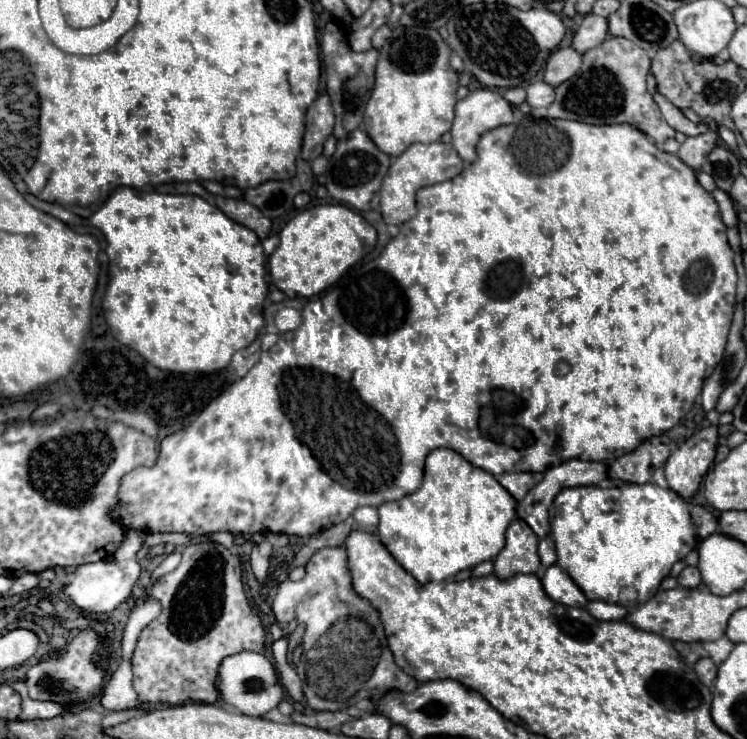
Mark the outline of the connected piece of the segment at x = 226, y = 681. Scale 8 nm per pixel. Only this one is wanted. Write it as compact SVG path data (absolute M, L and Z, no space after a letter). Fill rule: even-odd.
M241 651L231 657L225 657L219 669L217 687L229 705L239 709L243 715L251 715L251 717L265 715L269 709L277 707L279 701L285 697L283 685L279 683L273 663L265 655L253 651Z

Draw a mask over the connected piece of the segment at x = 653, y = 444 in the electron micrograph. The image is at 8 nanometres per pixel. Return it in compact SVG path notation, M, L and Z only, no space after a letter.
M659 435L651 441L643 441L639 449L625 453L609 465L609 477L627 483L647 483L657 467L661 467L669 457L669 437Z

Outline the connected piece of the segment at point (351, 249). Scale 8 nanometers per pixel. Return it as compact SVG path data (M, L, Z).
M325 203L325 205L317 205L317 207L311 207L311 209L305 209L299 215L295 215L283 227L283 231L279 233L281 243L275 249L275 253L269 257L269 275L271 275L271 281L287 297L297 297L297 295L299 297L313 297L313 295L319 295L321 291L325 291L327 287L331 287L351 265L355 265L363 257L365 235L367 235L367 239L369 239L369 235L373 235L373 239L375 239L377 233L375 233L375 229L371 229L365 223L365 219L359 213L355 213L353 209L349 209L345 205Z

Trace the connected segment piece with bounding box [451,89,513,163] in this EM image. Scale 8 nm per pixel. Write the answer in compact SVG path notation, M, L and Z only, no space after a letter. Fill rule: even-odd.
M475 89L465 99L457 101L457 105L455 105L455 119L453 119L453 127L451 127L453 147L463 161L473 163L477 159L475 145L477 145L479 137L495 127L509 125L509 123L513 123L513 107L499 93L495 93L491 89Z

